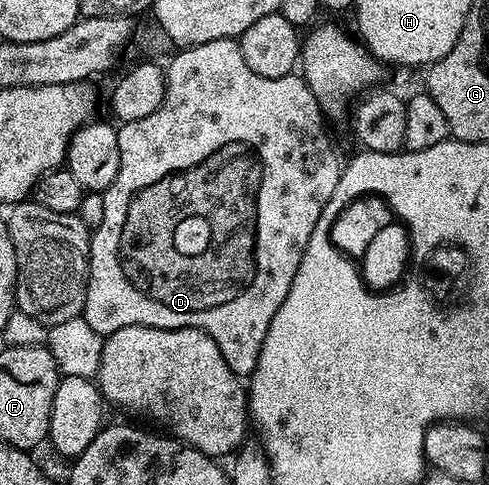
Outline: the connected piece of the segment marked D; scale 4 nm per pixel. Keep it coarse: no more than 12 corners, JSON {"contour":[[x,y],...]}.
{"contour":[[186,46],[120,123],[83,316],[249,376],[343,162]]}

